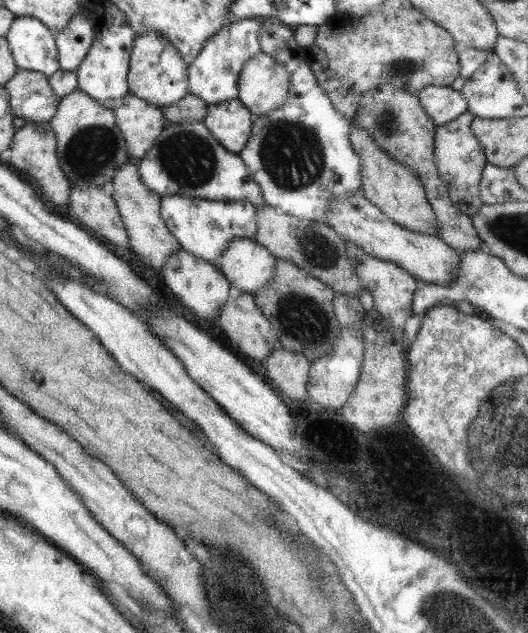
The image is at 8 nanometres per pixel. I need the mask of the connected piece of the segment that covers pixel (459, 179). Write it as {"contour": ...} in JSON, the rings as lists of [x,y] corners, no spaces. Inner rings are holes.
{"contour":[[[466,112],[463,115],[459,115],[458,119],[451,121],[449,124],[435,129],[435,161],[438,172],[443,178],[443,183],[447,187],[451,201],[454,203],[457,201],[469,201],[469,203],[473,203],[473,199],[475,199],[475,203],[477,203],[477,205],[459,205],[458,210],[465,213],[465,215],[477,213],[484,204],[479,197],[479,184],[481,184],[482,173],[488,161],[479,140],[475,137],[471,129],[470,124],[475,119],[470,112]]]}

